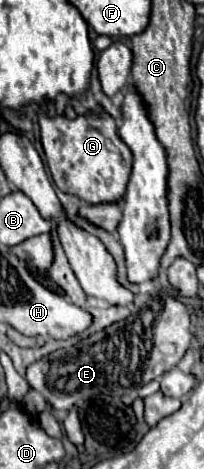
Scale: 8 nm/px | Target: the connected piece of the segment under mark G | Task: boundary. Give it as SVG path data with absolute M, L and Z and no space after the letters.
M102 107L88 115L76 115L74 119L68 119L66 115L40 115L38 121L48 169L54 183L64 193L76 195L86 203L118 201L124 195L132 169L132 153L118 137L114 119Z

